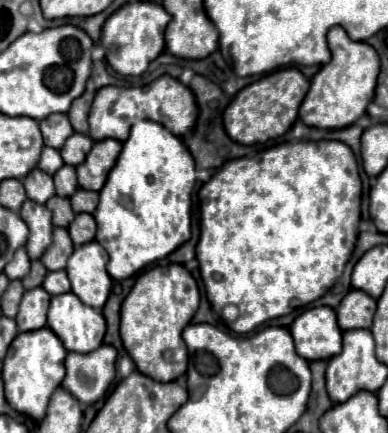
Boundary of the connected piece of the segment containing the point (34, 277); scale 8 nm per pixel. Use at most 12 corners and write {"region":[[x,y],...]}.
{"region":[[40,260],[32,262],[30,274],[22,280],[26,290],[38,288],[48,270]]}

